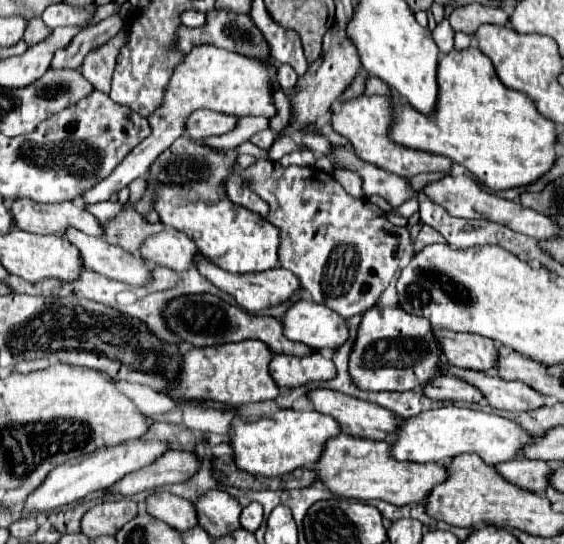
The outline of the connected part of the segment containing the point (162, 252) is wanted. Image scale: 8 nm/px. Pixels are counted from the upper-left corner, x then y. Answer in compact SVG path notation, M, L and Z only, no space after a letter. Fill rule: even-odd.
M167 226L161 232L149 236L137 254L155 266L167 266L171 270L183 272L193 264L197 246L187 234Z

